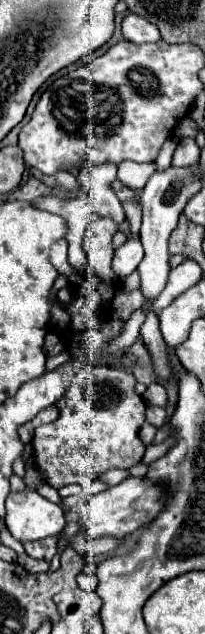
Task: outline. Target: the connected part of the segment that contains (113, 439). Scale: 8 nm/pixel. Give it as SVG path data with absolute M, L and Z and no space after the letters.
M81 367L71 380L66 393L58 401L60 417L54 423L40 425L34 433L34 469L26 469L24 481L30 489L36 489L40 481L50 483L60 489L70 483L84 483L96 479L108 469L128 469L136 465L144 455L144 443L138 437L138 429L144 423L144 399L134 393L134 375L114 369L114 367Z

